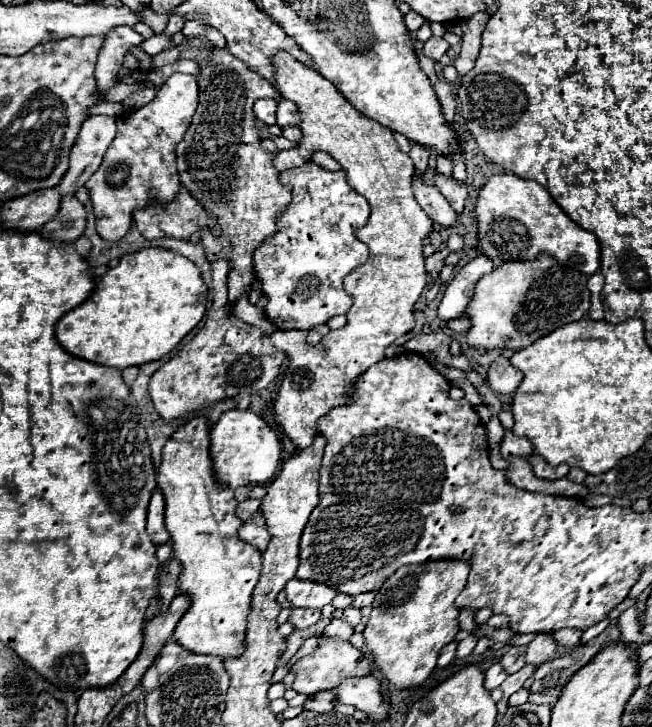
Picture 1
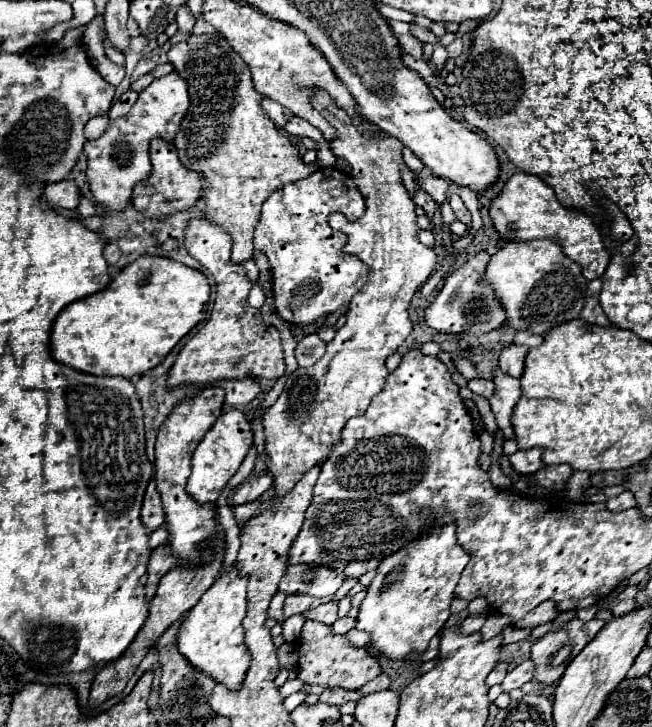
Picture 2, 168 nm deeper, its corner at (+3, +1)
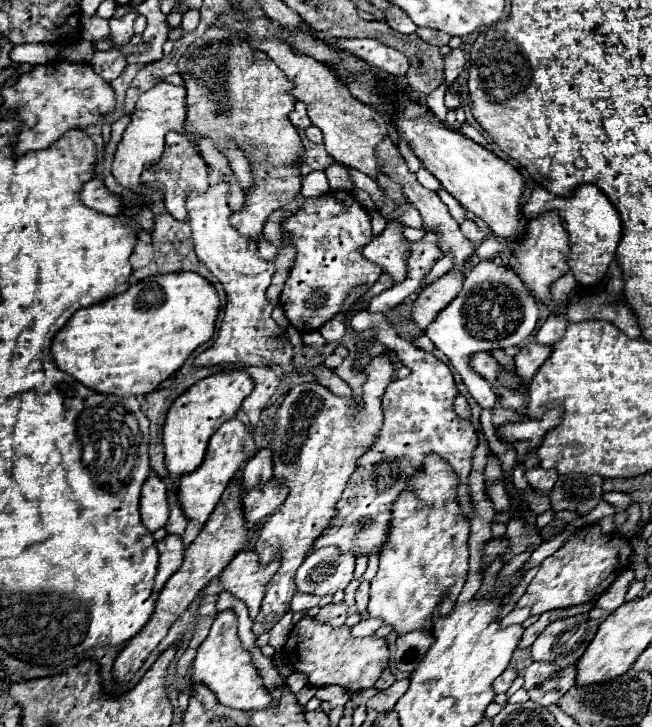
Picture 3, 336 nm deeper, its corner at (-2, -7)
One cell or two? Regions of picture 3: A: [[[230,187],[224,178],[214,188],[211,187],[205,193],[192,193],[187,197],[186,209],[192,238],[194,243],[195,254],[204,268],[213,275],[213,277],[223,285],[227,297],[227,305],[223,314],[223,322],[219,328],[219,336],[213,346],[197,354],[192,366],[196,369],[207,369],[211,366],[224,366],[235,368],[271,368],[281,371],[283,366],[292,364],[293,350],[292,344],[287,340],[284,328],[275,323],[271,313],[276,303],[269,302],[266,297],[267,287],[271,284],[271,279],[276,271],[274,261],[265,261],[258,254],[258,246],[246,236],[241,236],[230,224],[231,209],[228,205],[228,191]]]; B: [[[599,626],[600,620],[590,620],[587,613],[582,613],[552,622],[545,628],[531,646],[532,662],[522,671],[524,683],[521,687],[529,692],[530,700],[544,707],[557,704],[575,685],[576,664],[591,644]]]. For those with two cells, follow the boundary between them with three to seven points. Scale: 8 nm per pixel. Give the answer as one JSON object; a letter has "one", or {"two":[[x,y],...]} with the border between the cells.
{"A":"one","B":{"two":[[532,661],[549,661],[558,668],[567,667],[570,664],[575,665]]}}

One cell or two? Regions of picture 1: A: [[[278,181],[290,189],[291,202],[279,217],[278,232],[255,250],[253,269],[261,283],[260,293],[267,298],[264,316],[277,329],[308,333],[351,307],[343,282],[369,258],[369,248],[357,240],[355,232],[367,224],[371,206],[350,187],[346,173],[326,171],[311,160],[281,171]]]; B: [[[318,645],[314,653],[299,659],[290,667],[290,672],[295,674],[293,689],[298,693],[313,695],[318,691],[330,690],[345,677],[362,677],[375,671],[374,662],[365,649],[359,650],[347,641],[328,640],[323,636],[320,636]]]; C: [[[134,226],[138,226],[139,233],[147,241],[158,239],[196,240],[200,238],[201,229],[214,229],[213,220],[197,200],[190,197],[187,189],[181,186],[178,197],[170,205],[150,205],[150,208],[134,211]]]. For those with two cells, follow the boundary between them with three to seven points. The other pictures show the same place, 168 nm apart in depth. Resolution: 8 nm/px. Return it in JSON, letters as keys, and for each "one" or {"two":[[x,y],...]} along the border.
{"A":"one","B":"one","C":"one"}

